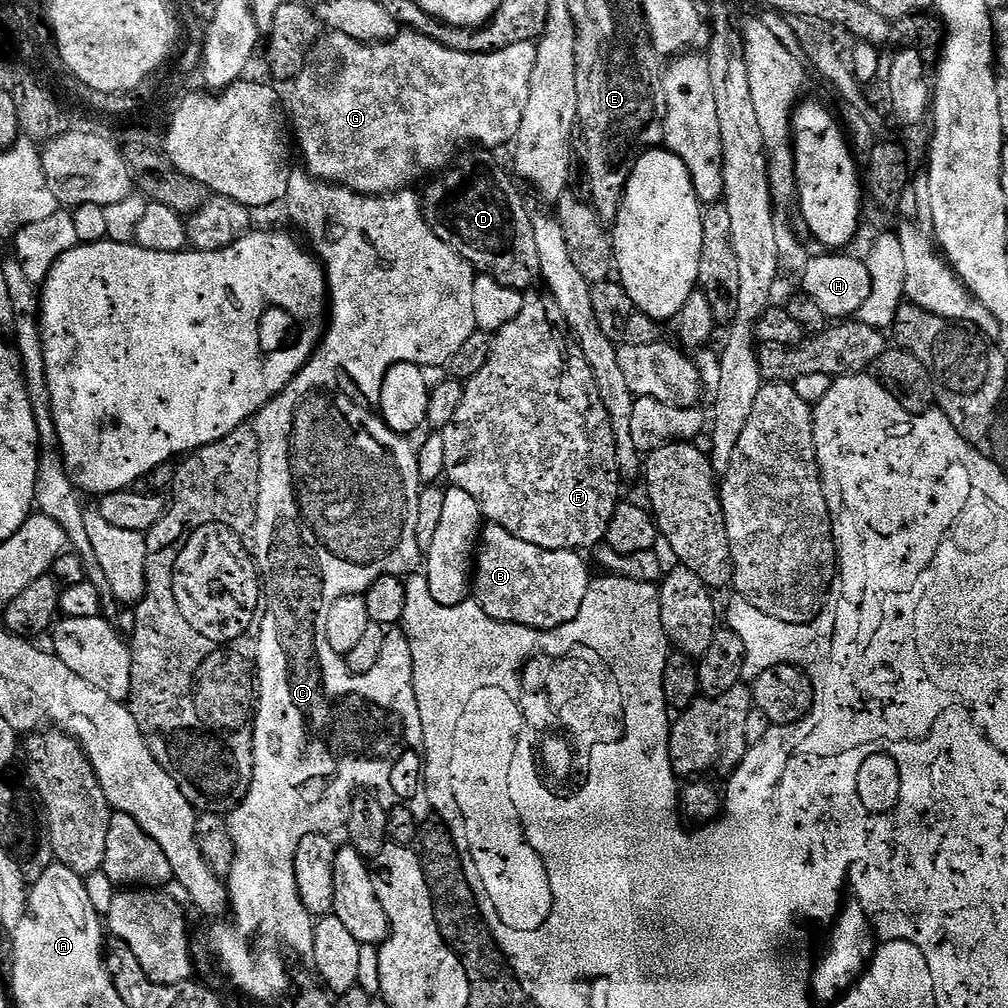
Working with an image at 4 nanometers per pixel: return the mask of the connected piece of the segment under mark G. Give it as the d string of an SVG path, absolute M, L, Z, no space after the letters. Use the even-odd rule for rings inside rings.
M411 30L397 31L391 40L378 44L364 44L361 40L350 38L341 32L328 32L321 35L314 47L308 63L296 76L292 92L292 112L290 108L290 128L294 140L300 143L300 152L304 155L303 167L319 180L330 184L339 184L341 188L353 188L364 196L383 196L407 189L415 180L423 176L431 177L449 167L448 159L452 156L456 144L472 143L484 150L496 150L499 144L511 145L522 126L522 114L526 114L526 102L530 102L530 80L536 66L535 43L510 46L507 50L498 50L494 54L462 54L454 50L446 50L438 42L426 38Z

